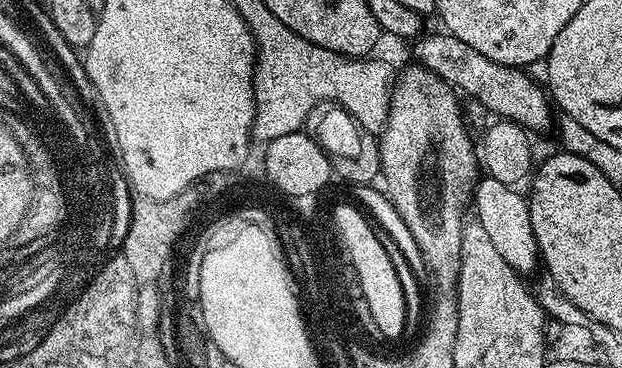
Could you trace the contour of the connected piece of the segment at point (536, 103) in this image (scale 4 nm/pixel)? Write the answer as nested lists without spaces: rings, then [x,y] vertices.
[[[427,33],[414,40],[414,58],[419,65],[432,70],[437,77],[443,78],[448,85],[458,89],[464,96],[479,100],[488,112],[496,111],[495,115],[504,120],[511,120],[532,132],[543,131],[550,125],[552,104],[549,102],[548,92],[544,88],[543,92],[539,88],[542,86],[532,79],[526,70],[495,63],[489,57],[477,53],[477,49],[465,45],[465,41],[461,41],[457,36],[450,33],[442,34]]]

